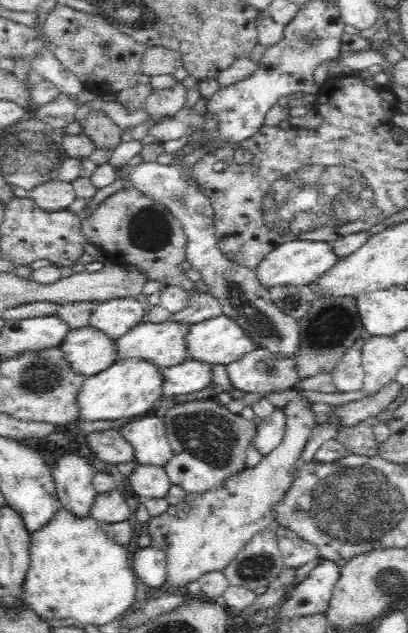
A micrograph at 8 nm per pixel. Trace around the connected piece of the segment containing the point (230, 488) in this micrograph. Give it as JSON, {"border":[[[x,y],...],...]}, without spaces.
{"border":[[[294,389],[298,399],[288,401],[288,404],[282,408],[284,412],[284,437],[278,447],[274,448],[266,457],[253,468],[247,468],[240,474],[234,474],[226,478],[220,486],[213,490],[201,494],[187,494],[182,503],[170,506],[166,513],[151,517],[147,523],[148,535],[151,537],[151,546],[154,549],[161,549],[166,554],[167,570],[166,582],[163,587],[167,592],[185,591],[186,585],[190,581],[198,581],[202,575],[212,571],[223,571],[230,565],[230,561],[236,557],[236,554],[250,541],[252,535],[262,528],[272,528],[274,532],[279,528],[278,522],[272,517],[272,505],[278,503],[287,489],[294,481],[296,471],[296,461],[302,455],[302,449],[306,448],[306,443],[311,437],[312,431],[318,425],[320,419],[314,411],[310,410],[313,405],[307,399],[303,399],[303,391]]]}

